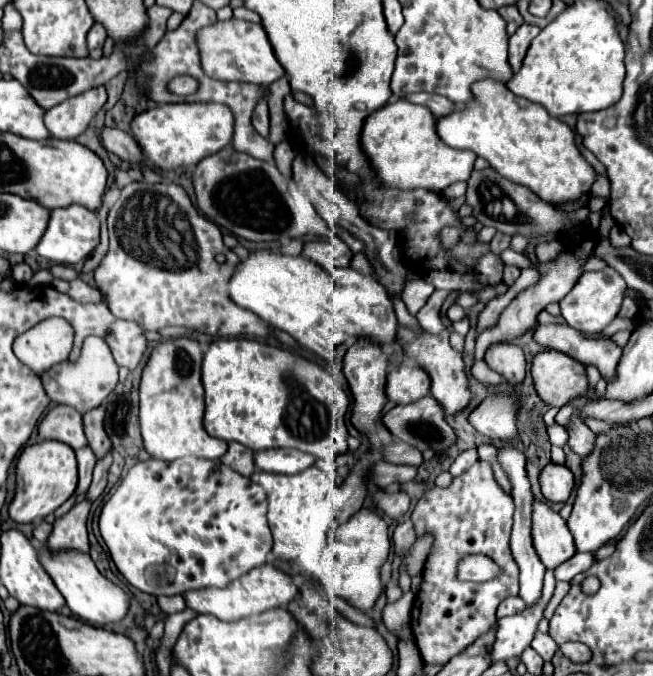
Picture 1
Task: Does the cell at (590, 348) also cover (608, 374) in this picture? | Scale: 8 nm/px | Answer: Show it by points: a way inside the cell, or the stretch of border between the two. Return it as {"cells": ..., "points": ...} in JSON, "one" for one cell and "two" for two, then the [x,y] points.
{"cells":"one","points":[[605,359]]}

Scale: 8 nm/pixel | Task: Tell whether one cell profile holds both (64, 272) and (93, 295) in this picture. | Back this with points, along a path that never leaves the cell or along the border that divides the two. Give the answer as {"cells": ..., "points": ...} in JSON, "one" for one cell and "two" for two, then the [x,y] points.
{"cells":"two","points":[[56,279],[71,281],[76,280],[80,276]]}

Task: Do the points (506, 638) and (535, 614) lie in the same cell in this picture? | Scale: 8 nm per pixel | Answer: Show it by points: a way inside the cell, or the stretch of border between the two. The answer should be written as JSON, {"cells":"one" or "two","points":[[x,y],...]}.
{"cells":"one","points":[[521,626]]}

